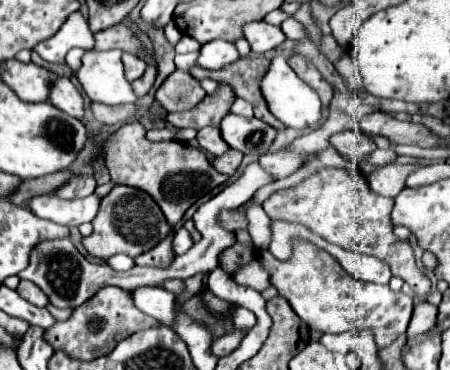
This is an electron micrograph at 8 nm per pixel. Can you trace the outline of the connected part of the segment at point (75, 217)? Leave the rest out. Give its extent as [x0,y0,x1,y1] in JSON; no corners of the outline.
[29,195,99,227]

